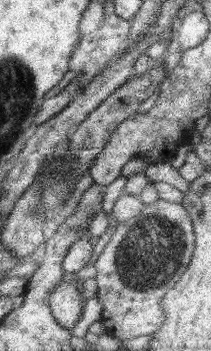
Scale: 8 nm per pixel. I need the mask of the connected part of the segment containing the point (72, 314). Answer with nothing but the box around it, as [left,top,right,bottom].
[50,279,86,331]

